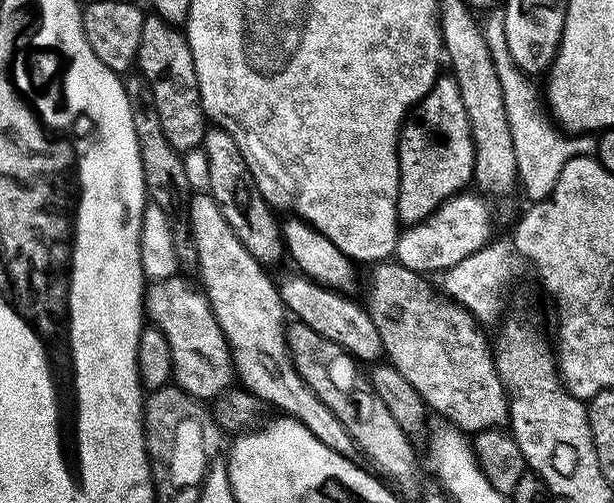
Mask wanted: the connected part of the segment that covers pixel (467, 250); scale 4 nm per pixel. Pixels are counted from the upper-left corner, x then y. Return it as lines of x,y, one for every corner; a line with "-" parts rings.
462,192
454,198
448,198
427,220
417,222
414,226
405,226
397,236
396,261
409,270
426,272
432,268
433,262
452,264
490,245
494,237
489,227
493,222
493,214
480,193
469,193

